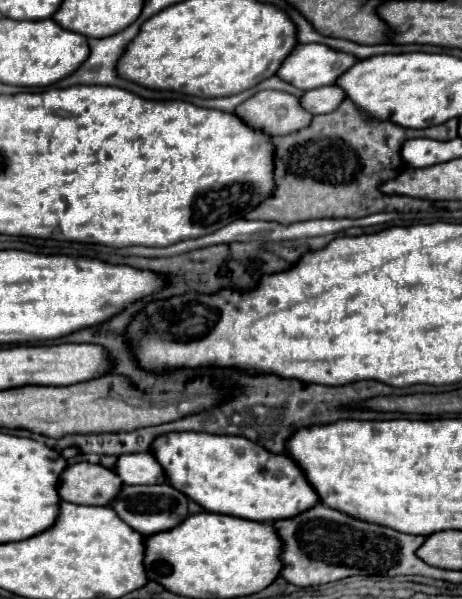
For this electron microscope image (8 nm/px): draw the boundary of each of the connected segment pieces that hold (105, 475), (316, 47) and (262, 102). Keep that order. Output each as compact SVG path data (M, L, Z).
M88 462L72 464L64 470L58 492L66 502L88 506L110 506L110 500L114 500L122 488L120 476L112 472L114 470L108 470L100 464Z
M298 44L288 58L282 62L280 70L276 72L276 76L300 90L312 90L312 88L320 88L320 86L328 86L334 84L338 80L340 74L344 74L352 64L356 62L354 56L344 54L344 52L336 52L324 44Z
M262 90L242 102L236 110L236 116L244 120L250 128L264 130L268 136L280 136L304 128L312 114L302 110L298 98L286 92Z

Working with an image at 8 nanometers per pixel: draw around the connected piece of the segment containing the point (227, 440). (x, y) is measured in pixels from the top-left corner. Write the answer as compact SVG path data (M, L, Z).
M172 432L156 440L154 456L164 464L170 484L188 494L190 500L198 502L208 512L272 522L298 516L312 508L312 504L320 504L320 496L290 456L272 454L242 436Z

